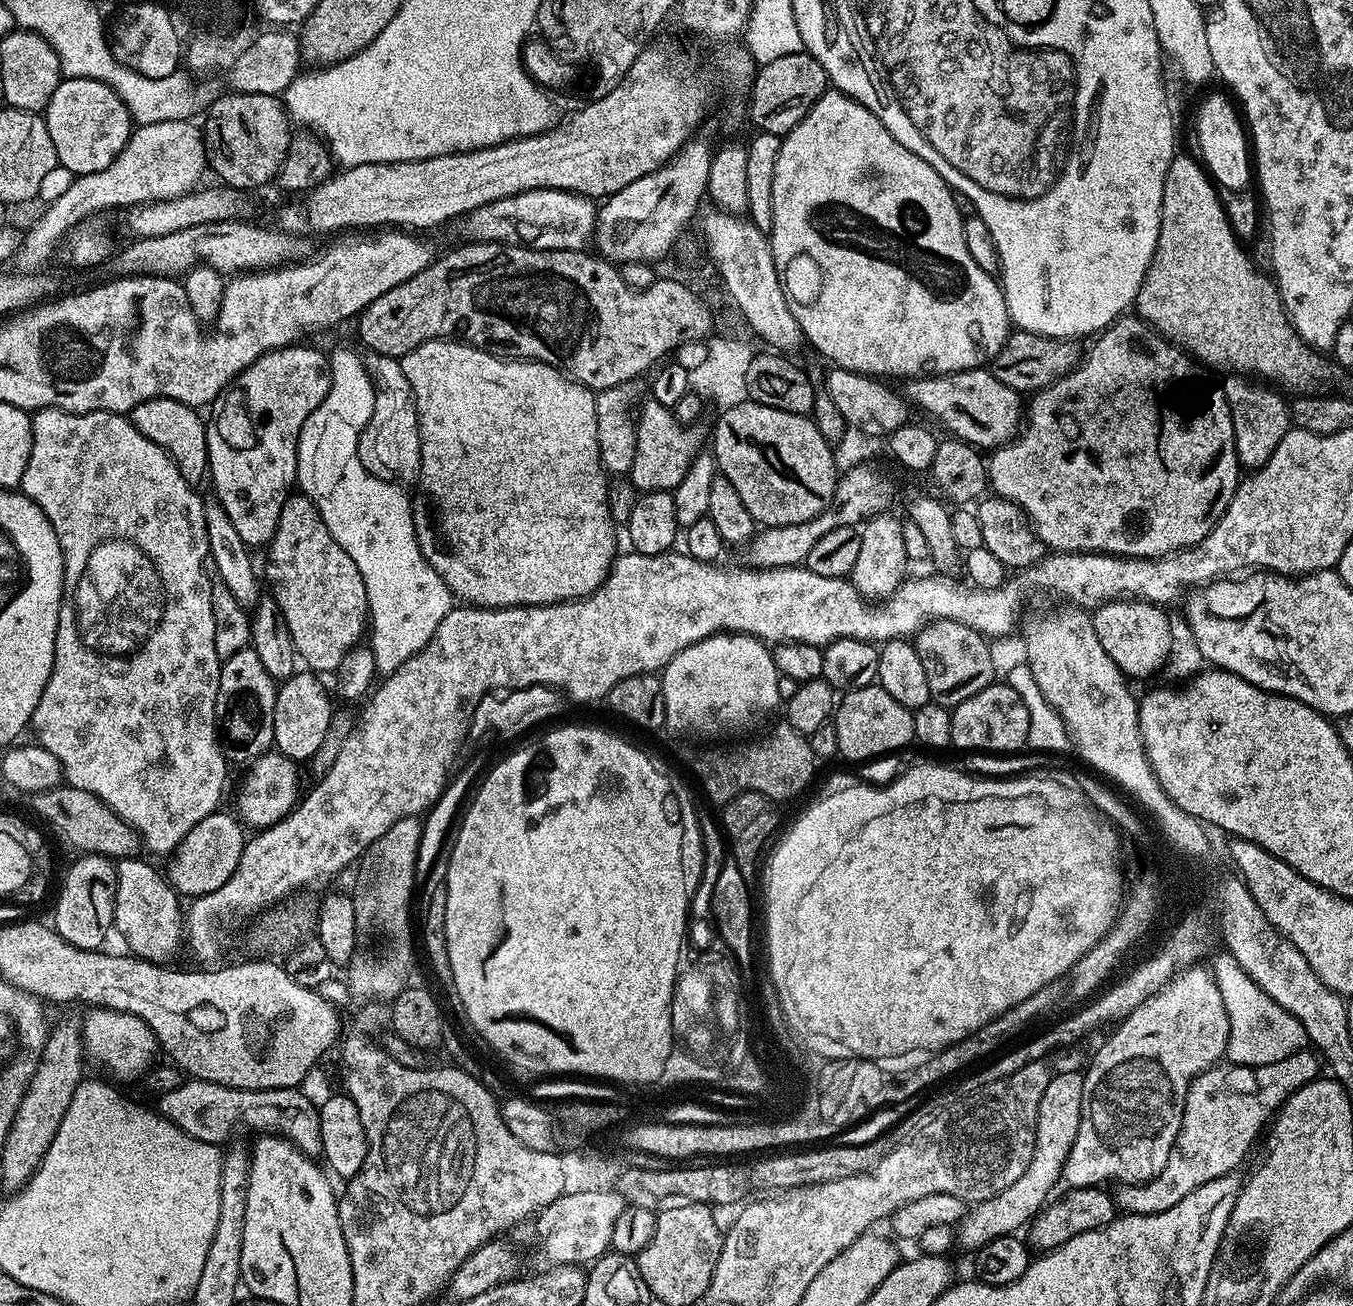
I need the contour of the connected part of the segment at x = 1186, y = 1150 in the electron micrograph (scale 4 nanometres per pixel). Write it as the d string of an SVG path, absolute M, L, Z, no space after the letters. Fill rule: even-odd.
M1301 1050L1257 1068L1220 1062L1200 1073L1188 1087L1182 1127L1162 1174L1144 1184L1121 1187L1121 1192L1115 1193L1115 1203L1134 1216L1158 1214L1182 1202L1182 1198L1198 1190L1198 1186L1206 1186L1206 1182L1222 1178L1227 1172L1236 1172L1256 1135L1263 1128L1265 1131L1266 1125L1280 1111L1280 1105L1303 1084L1317 1079L1315 1059L1311 1051Z

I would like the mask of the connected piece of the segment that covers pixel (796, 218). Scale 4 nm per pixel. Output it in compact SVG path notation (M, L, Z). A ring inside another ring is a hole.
M829 90L822 94L822 98L818 98L818 102L806 114L806 118L802 118L802 122L798 122L798 126L794 126L788 131L787 136L780 141L780 149L778 150L778 166L774 166L774 222L770 233L770 243L772 245L772 257L776 263L776 269L780 275L780 285L784 288L784 293L788 299L790 306L790 314L794 314L794 318L798 318L798 326L802 326L805 341L810 345L813 344L822 355L825 361L833 360L832 364L837 368L844 368L846 371L858 372L864 376L873 378L888 378L886 376L912 376L908 378L923 378L926 376L951 376L953 372L965 372L971 368L982 368L991 365L996 359L996 355L1002 350L1002 346L1007 342L1010 335L1010 321L1008 319L1008 307L1004 301L1004 289L998 283L997 277L993 273L982 270L978 266L978 262L974 262L974 258L970 258L970 250L966 250L966 238L964 237L964 217L958 214L958 206L956 205L956 197L953 189L933 170L932 167L922 158L918 158L918 154L914 154L910 150L906 150L906 146L902 146L902 142L898 142L894 138L894 134L890 134L890 130L886 130L886 126L882 126L882 122L870 110L866 110L866 106L862 106L857 100L851 100L845 92Z

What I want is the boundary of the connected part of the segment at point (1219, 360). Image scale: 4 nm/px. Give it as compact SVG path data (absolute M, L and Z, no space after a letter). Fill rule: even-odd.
M1177 154L1170 162L1162 194L1158 242L1154 258L1146 270L1144 285L1136 295L1135 315L1152 331L1159 332L1209 369L1212 367L1220 372L1232 371L1230 373L1240 378L1260 375L1262 379L1269 380L1264 382L1285 393L1315 393L1319 389L1316 387L1328 376L1327 362L1320 357L1323 355L1317 349L1311 348L1296 333L1288 321L1284 303L1280 300L1280 291L1267 275L1264 277L1262 273L1256 272L1255 262L1244 253L1240 245L1243 243L1230 226L1221 197L1216 197L1217 185L1207 171L1193 160ZM1191 240L1196 241L1197 247L1190 248Z

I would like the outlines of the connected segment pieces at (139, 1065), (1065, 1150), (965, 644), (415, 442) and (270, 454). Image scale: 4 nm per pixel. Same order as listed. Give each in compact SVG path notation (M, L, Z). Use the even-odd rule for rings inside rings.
M93 1007L84 1016L82 1043L89 1061L101 1064L112 1076L120 1080L143 1077L153 1067L158 1056L158 1041L152 1028L134 1014L109 1008ZM154 1059L154 1060L152 1060Z
M1056 1072L1050 1086L1046 1086L1046 1094L1042 1094L1042 1102L1038 1110L1036 1123L1036 1149L1030 1158L1030 1166L1026 1166L1026 1174L1014 1182L1014 1186L1006 1186L990 1199L980 1204L973 1204L965 1211L959 1221L960 1244L969 1250L986 1246L999 1236L1010 1236L1019 1233L1037 1212L1049 1203L1056 1183L1061 1183L1066 1158L1074 1146L1074 1138L1078 1134L1080 1121L1080 1107L1082 1106L1082 1086L1084 1085L1084 1072Z
M929 619L916 633L914 643L926 669L926 683L930 686L933 704L941 704L949 710L957 708L966 698L974 698L978 690L997 679L989 641L970 626L962 626L962 622Z
M369 351L366 356L368 375L371 376L376 389L374 394L374 410L372 417L366 422L366 426L360 431L360 441L356 447L356 457L362 462L362 466L371 476L377 476L379 480L393 482L405 482L420 475L420 423L416 413L416 395L410 386L410 378L402 374L402 366L399 359L394 356L383 356L378 352Z
M289 346L286 348L274 348L270 352L259 356L253 364L246 366L242 371L231 380L228 387L224 389L222 398L217 399L211 405L212 421L209 419L206 424L208 434L208 470L210 473L210 482L216 486L214 490L215 497L219 498L226 512L230 516L231 522L234 524L236 531L242 542L247 546L254 544L267 545L276 533L278 526L278 518L282 514L282 506L288 501L290 493L296 484L296 447L298 447L298 438L302 426L306 422L306 418L310 418L310 414L314 414L314 410L322 402L322 398L326 398L326 394L332 385L332 366L327 355L323 356L316 348L302 348L300 346Z

